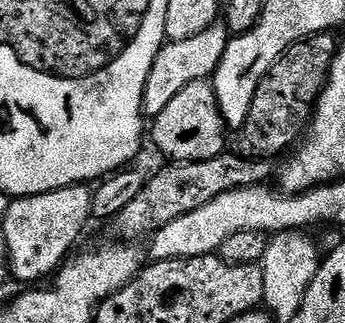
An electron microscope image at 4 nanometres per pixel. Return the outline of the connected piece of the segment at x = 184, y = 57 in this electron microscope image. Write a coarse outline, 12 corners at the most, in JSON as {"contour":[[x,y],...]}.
{"contour":[[223,23],[165,43],[150,66],[145,117],[208,80],[226,54]]}

